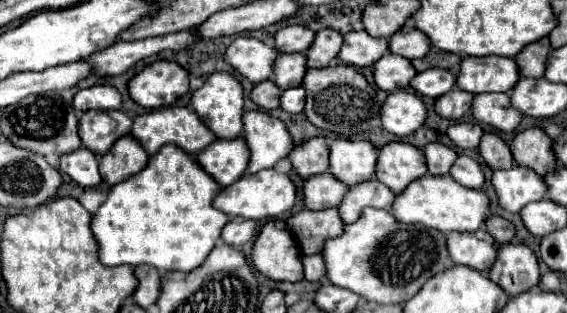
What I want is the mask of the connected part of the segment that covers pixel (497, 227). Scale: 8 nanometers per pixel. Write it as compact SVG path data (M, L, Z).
M490 215L488 221L484 223L484 229L494 237L496 243L510 243L514 237L514 227L510 221L498 217L498 215Z

